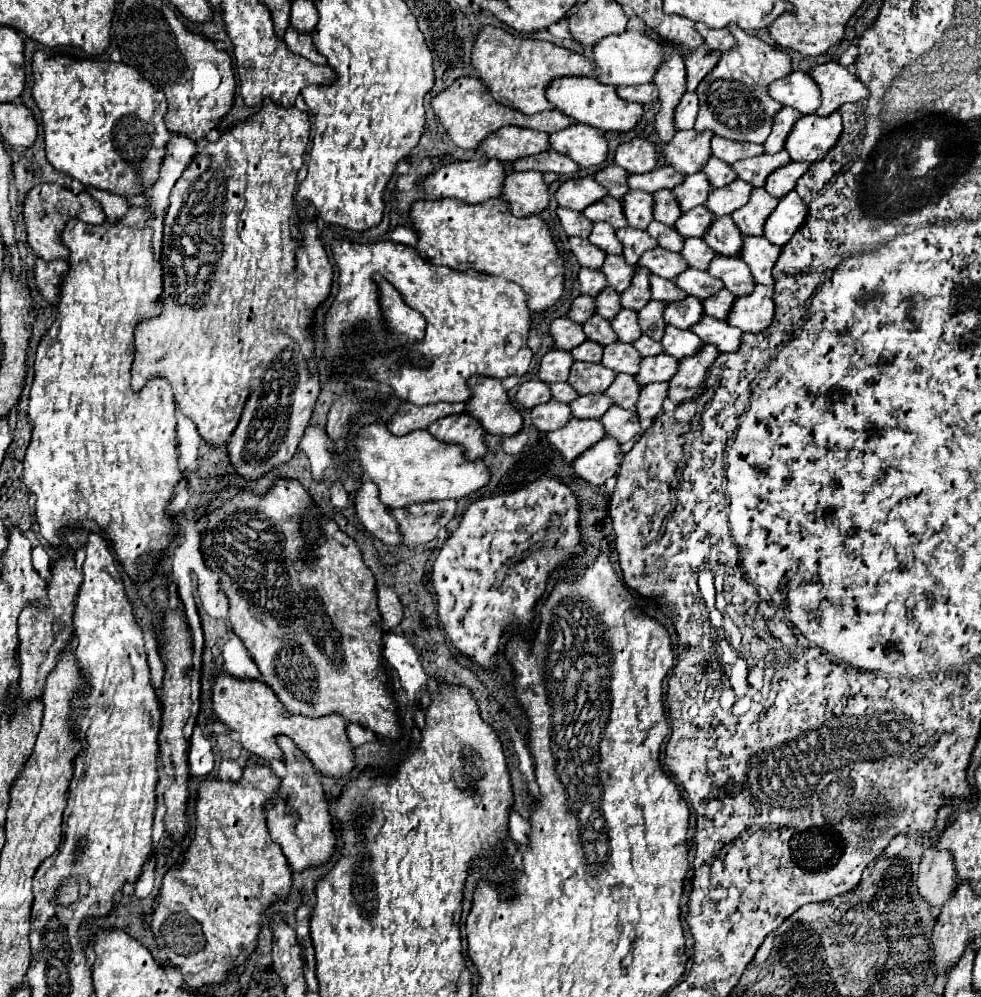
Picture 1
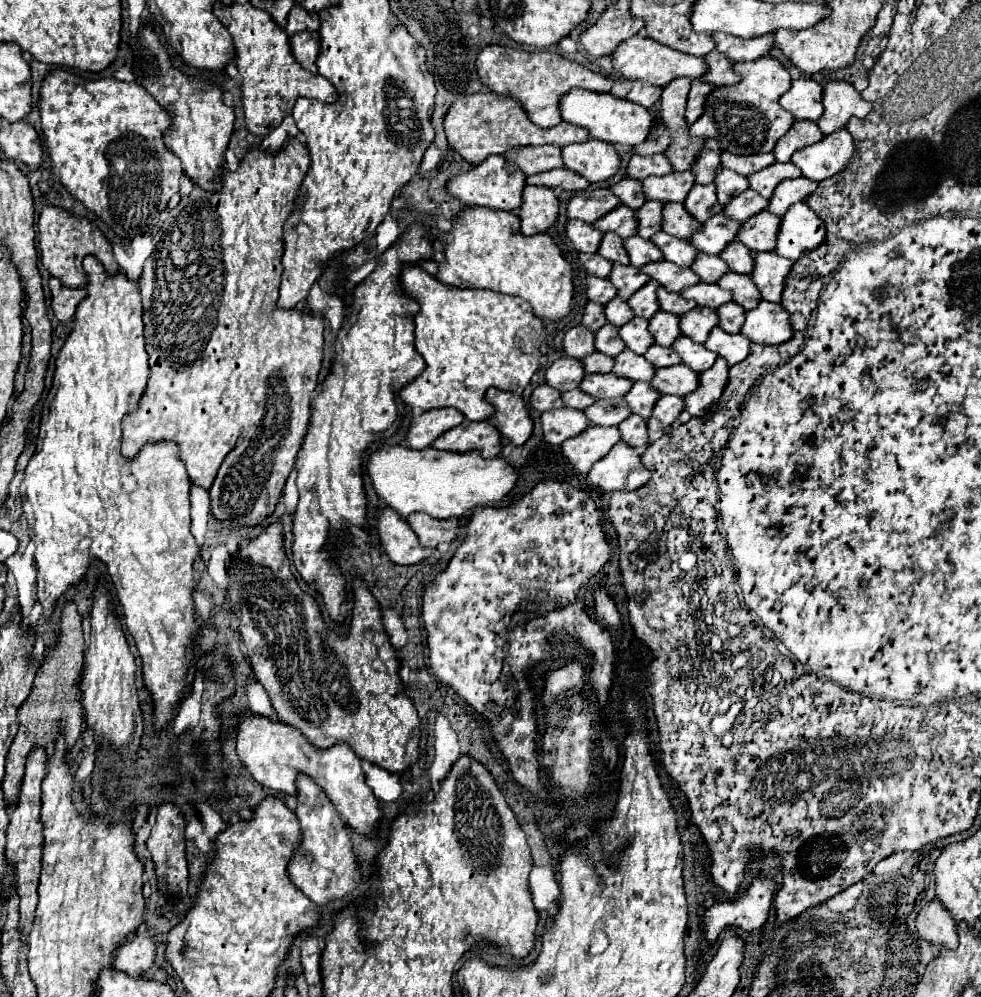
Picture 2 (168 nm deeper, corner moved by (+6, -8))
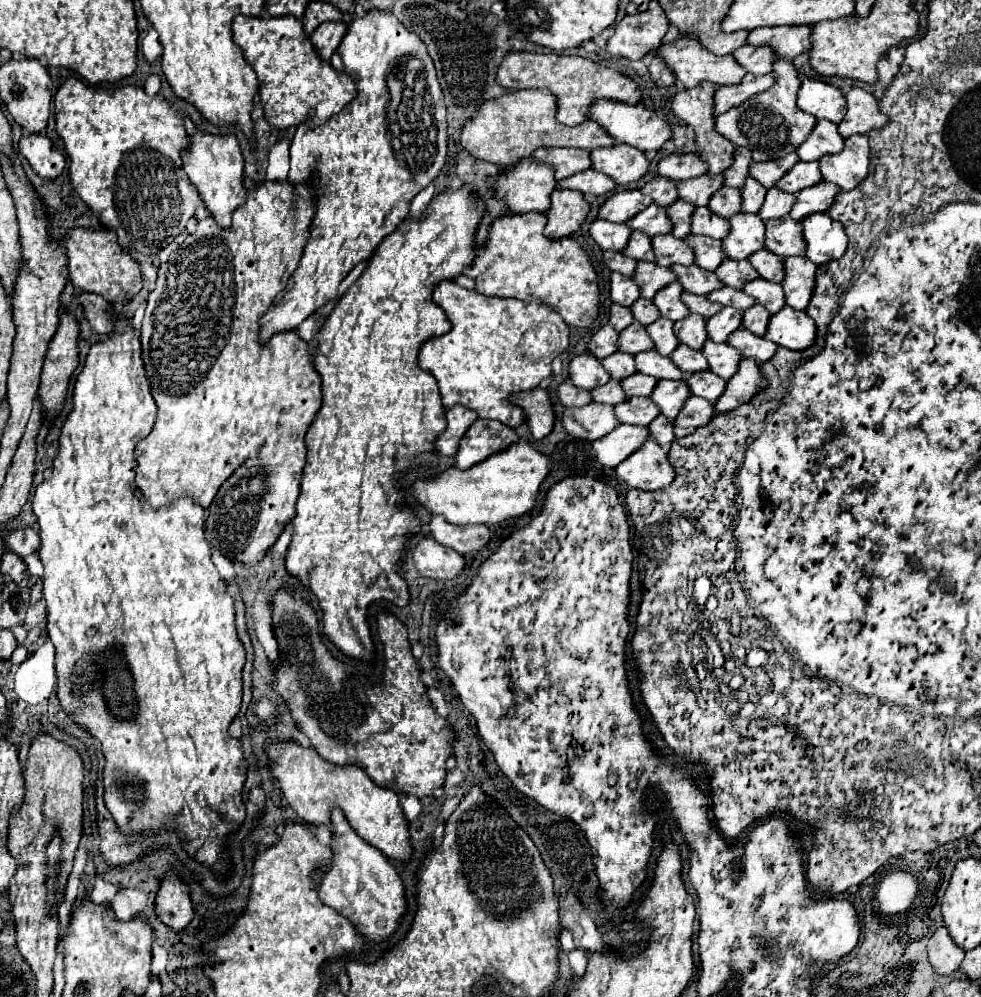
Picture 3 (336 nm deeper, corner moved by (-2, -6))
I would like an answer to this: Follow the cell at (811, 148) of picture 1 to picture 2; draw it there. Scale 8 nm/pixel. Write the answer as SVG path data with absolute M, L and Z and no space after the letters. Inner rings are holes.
M840 128L816 144L808 144L806 148L796 150L792 154L792 164L802 170L802 176L820 182L840 172L848 164L852 152L854 140L846 128Z

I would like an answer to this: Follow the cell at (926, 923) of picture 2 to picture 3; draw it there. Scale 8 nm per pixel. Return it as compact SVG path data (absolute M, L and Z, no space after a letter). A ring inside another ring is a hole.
M942 926L928 942L928 958L930 964L936 968L938 976L952 976L954 972L958 972L964 960L964 950L960 950L952 942L948 930Z

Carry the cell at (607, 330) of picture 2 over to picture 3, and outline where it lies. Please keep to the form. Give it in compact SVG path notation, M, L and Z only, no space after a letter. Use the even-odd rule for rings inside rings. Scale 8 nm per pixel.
M634 322L634 326L620 332L620 350L628 354L638 354L654 348L654 340L648 336L646 326Z

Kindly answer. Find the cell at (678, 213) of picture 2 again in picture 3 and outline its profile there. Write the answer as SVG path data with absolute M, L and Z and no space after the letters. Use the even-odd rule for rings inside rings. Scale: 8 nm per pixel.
M696 208L692 216L692 234L710 236L710 238L726 238L730 232L730 222L726 218L716 216L710 208Z

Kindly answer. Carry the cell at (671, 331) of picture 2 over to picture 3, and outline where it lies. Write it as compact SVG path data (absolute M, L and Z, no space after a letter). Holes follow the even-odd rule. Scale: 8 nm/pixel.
M690 314L688 318L676 322L676 334L682 344L686 344L694 350L702 350L706 338L708 338L706 318L700 314Z

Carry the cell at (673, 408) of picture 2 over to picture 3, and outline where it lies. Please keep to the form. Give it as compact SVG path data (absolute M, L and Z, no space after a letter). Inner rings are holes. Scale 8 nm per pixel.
M694 396L694 398L688 398L688 402L684 404L684 410L680 410L676 418L676 426L700 428L700 426L706 426L714 416L716 416L714 402Z

